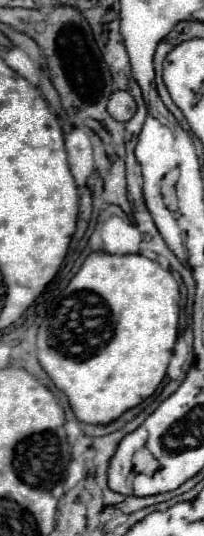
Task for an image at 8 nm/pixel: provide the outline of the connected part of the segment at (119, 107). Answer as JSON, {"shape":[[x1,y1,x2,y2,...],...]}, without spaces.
{"shape":[[114,91,108,99,108,113,120,121,120,123,126,123,132,119,136,111,136,103,132,99,132,95,128,91]]}

